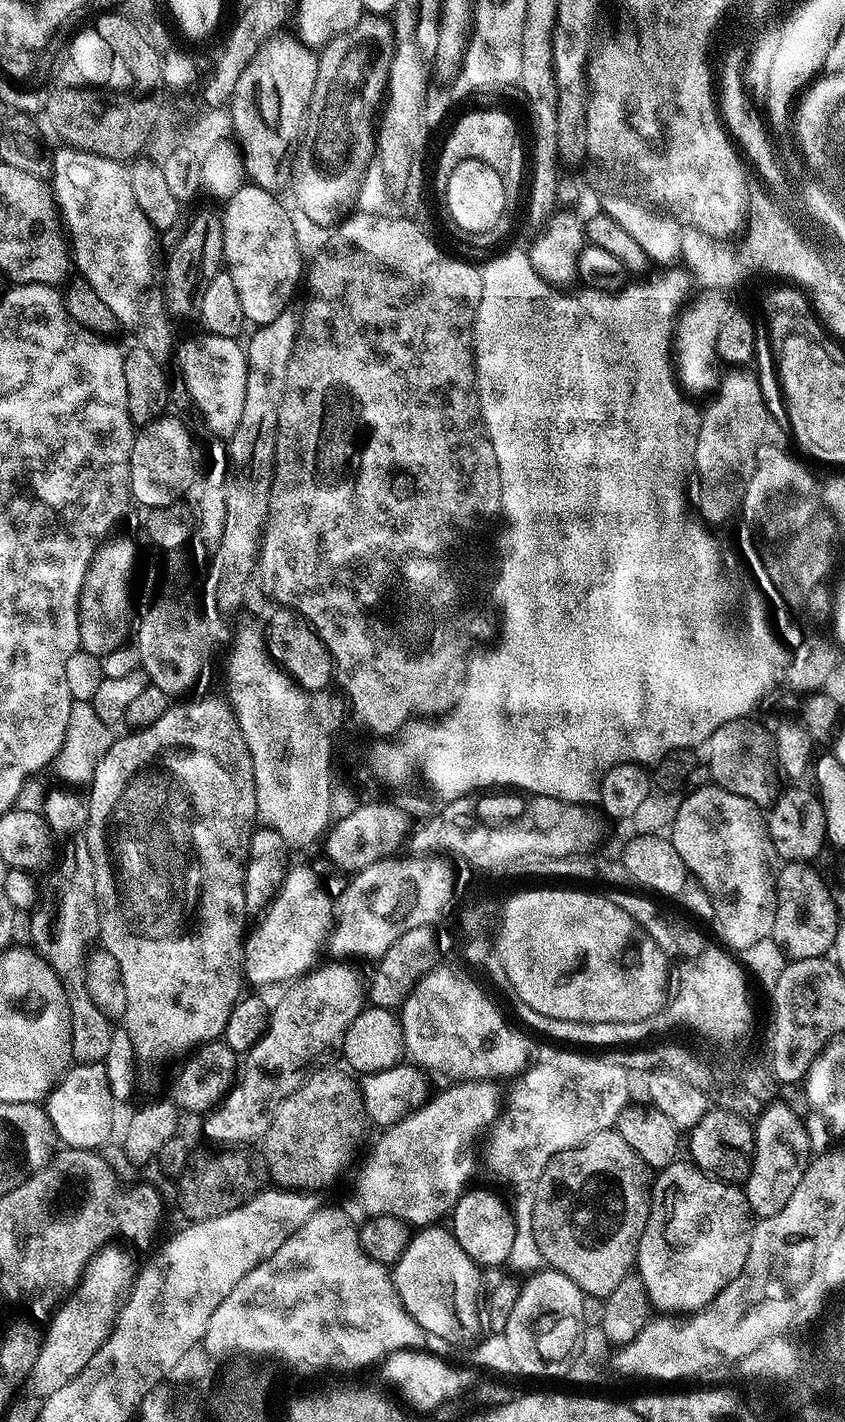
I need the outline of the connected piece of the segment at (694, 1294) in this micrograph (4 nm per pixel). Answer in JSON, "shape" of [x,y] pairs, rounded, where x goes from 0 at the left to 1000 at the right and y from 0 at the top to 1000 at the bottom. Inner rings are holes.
{"shape":[[[801,814],[780,822],[770,831],[769,846],[757,871],[753,873],[750,892],[754,895],[757,894],[762,909],[774,919],[786,923],[818,924],[834,920],[880,892],[880,886],[885,884],[888,857],[879,838],[872,833],[849,830],[808,815]]]}

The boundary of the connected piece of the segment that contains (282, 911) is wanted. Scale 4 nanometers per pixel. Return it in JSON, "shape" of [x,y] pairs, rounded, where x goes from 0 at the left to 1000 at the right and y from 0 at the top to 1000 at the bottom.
{"shape":[[[347,607],[307,647],[308,650],[295,658],[292,656],[286,664],[288,688],[308,695],[316,692],[335,693],[361,686],[375,677],[374,672],[382,664],[385,666],[395,652],[395,633],[379,622],[372,611]]]}

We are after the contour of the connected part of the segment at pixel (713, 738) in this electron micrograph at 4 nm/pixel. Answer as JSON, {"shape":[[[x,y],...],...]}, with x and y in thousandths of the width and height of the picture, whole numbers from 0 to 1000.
{"shape":[[[885,505],[864,506],[850,511],[836,521],[838,526],[838,543],[851,553],[864,556],[878,561],[901,567],[912,566],[921,559],[921,538],[916,523],[909,518]]]}

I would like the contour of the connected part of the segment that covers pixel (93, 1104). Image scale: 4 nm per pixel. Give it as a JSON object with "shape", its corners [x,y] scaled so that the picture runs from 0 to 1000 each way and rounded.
{"shape":[[[121,747],[116,748],[86,748],[54,771],[54,781],[62,790],[62,794],[66,796],[67,802],[82,807],[122,808],[122,805],[133,799],[137,779],[140,776],[130,769],[130,758],[125,758],[125,750]]]}

